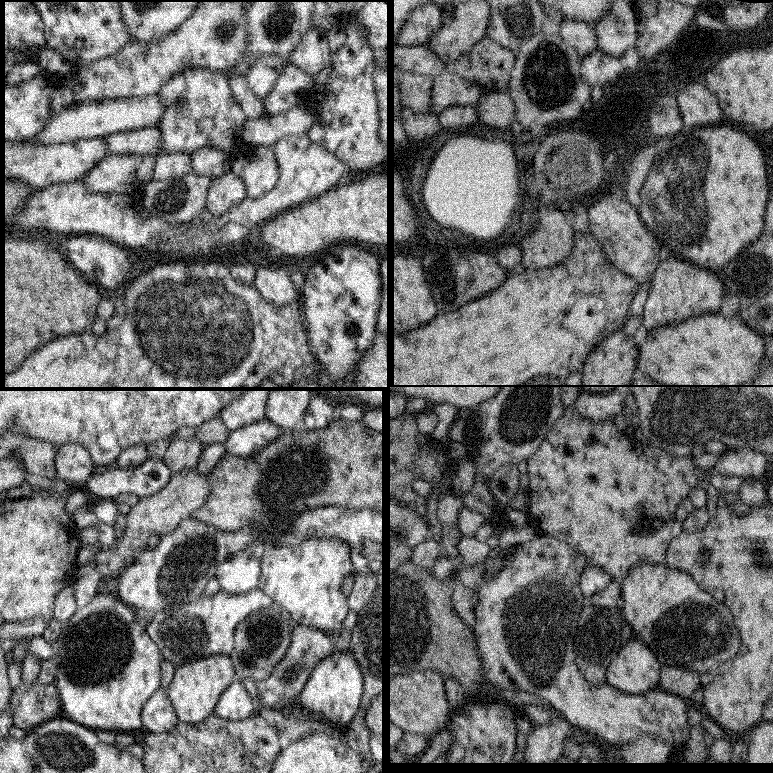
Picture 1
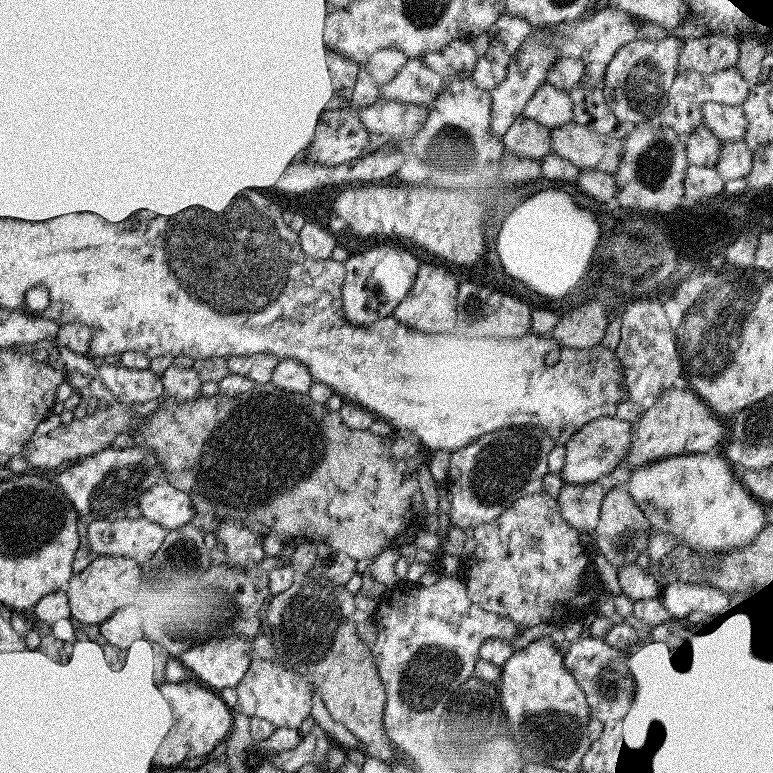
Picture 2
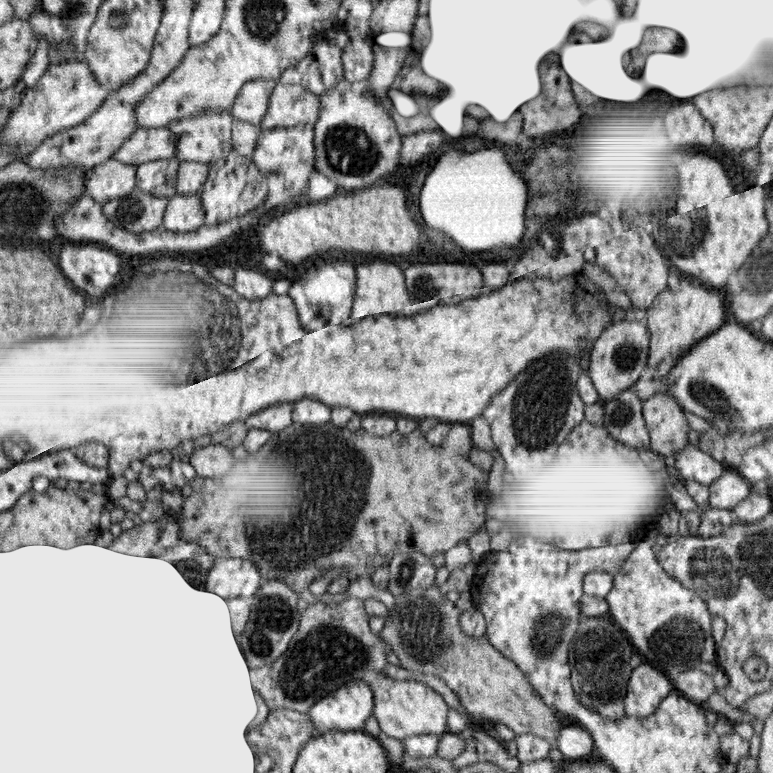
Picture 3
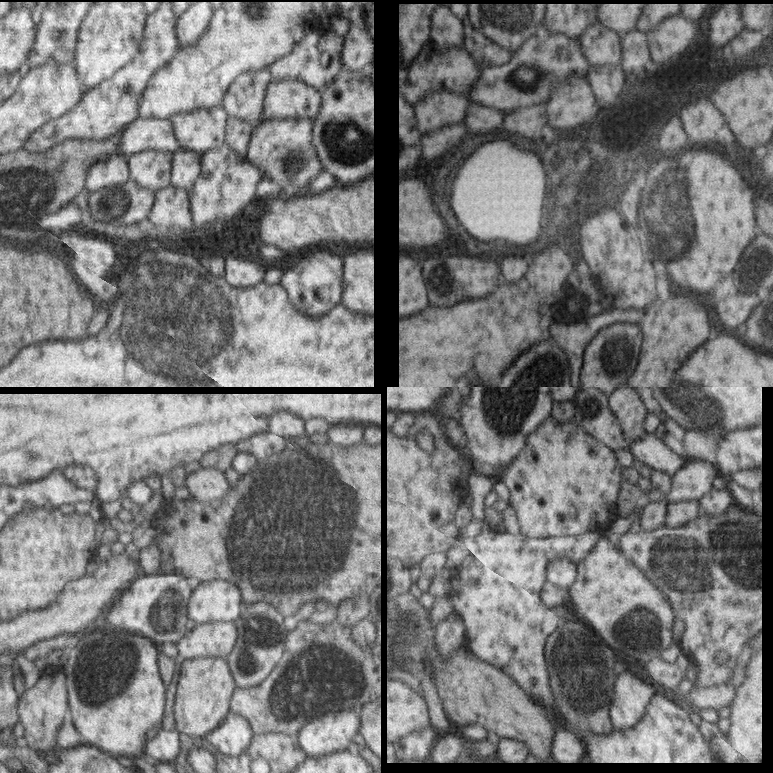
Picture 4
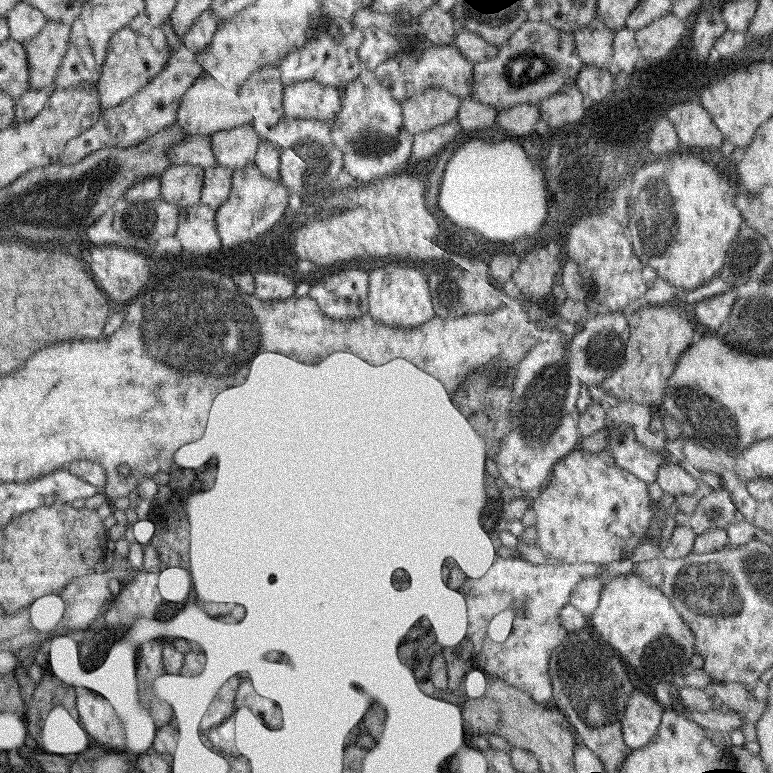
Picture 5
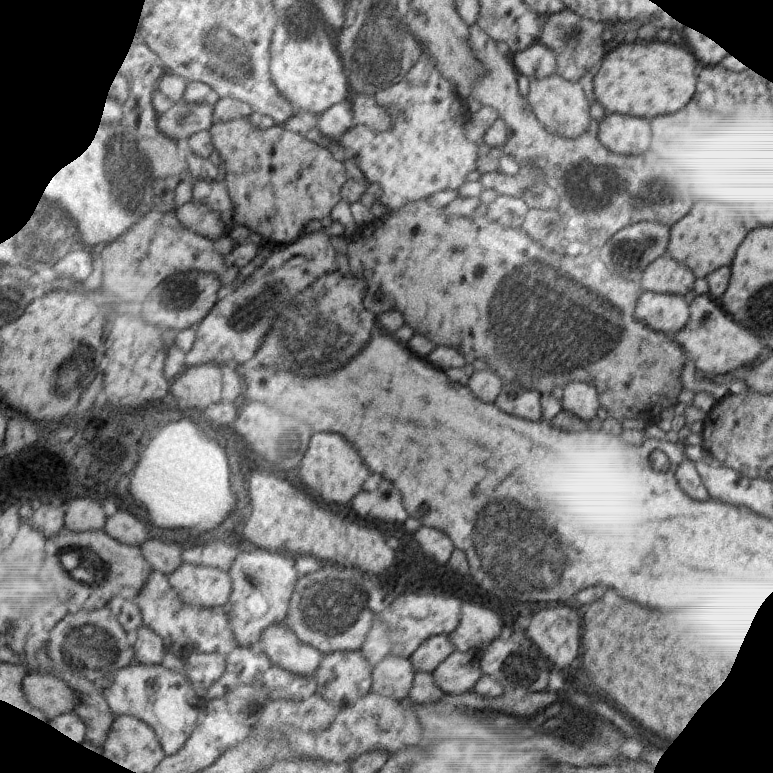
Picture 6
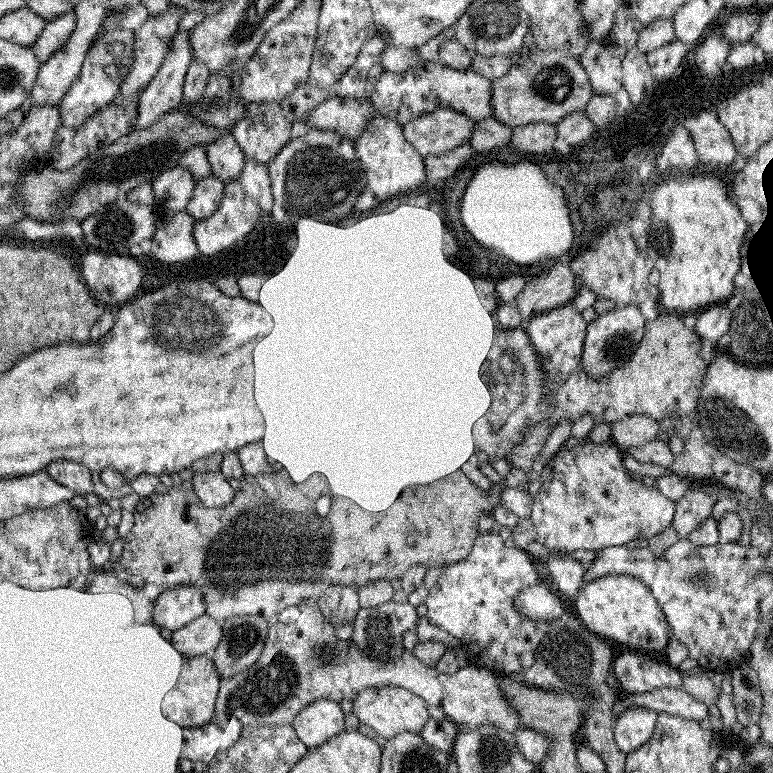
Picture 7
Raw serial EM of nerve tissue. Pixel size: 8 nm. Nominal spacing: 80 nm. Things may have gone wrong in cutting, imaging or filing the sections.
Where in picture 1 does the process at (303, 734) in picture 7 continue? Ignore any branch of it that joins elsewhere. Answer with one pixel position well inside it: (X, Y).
(335, 690)

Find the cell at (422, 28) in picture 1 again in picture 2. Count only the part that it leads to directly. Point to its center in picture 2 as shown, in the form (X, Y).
(566, 75)

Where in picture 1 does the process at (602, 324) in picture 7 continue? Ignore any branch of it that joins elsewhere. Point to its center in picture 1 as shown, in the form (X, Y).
(611, 368)

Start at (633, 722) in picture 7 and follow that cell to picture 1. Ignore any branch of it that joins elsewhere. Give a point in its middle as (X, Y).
(636, 670)

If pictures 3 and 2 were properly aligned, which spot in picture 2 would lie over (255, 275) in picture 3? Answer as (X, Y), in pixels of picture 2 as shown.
(322, 233)

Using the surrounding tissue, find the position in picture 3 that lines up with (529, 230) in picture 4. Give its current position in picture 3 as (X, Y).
(512, 239)

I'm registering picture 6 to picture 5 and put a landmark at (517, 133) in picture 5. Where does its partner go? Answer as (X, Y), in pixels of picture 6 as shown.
(139, 522)

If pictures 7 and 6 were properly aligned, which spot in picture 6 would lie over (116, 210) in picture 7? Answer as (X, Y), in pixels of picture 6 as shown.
(515, 683)

